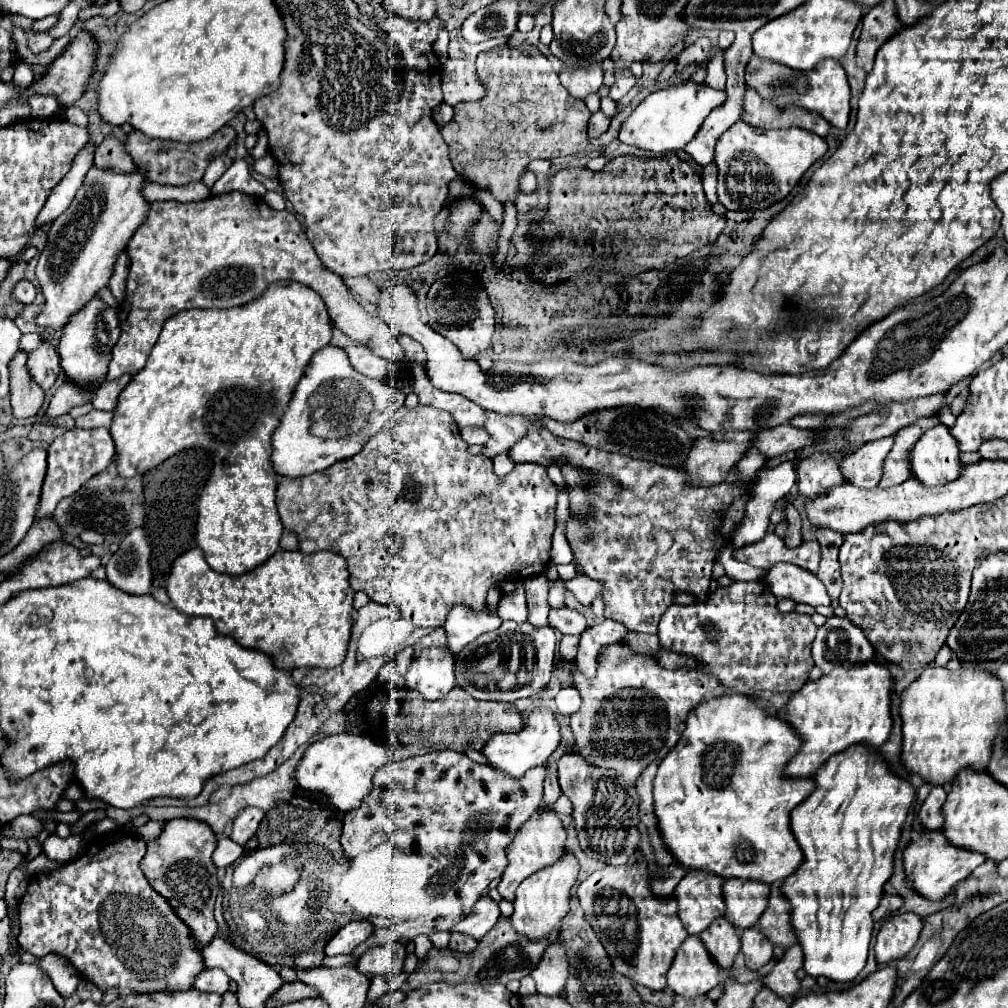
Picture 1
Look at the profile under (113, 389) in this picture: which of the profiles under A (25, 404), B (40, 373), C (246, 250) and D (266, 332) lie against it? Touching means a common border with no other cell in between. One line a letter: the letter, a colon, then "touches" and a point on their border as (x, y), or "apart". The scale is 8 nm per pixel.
A: apart
B: apart
C: touches (119, 377)
D: touches (120, 393)

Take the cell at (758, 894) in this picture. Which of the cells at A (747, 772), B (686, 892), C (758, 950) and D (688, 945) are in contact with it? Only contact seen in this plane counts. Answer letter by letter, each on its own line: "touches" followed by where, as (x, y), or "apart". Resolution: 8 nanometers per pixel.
A: touches (749, 880)
B: touches (723, 897)
C: touches (748, 927)
D: apart

